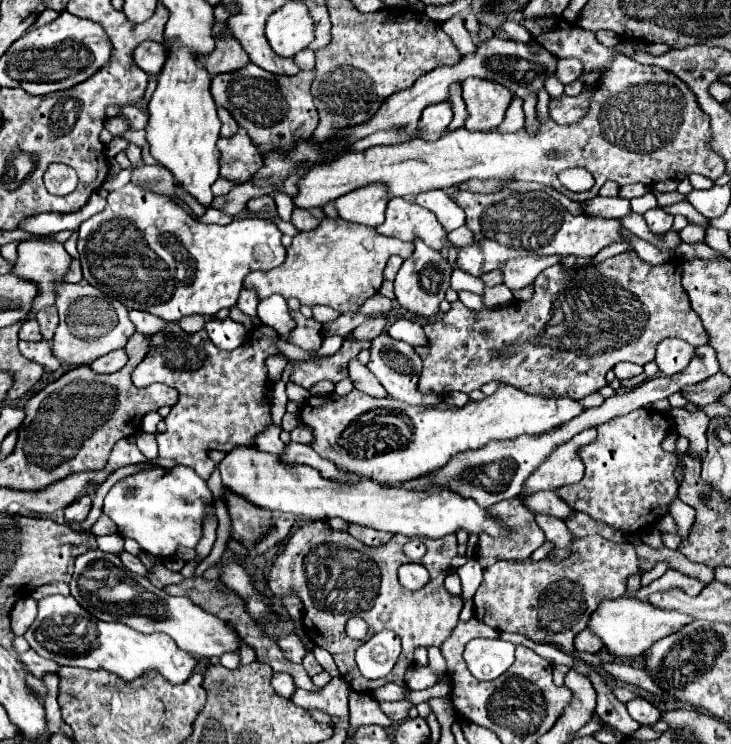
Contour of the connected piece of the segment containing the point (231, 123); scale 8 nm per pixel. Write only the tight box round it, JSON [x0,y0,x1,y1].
[218,107,238,137]

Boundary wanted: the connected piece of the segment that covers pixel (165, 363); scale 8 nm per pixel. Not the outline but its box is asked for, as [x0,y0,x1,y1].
[132,309,322,481]

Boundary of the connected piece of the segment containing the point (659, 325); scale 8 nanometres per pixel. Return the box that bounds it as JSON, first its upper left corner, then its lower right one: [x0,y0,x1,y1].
[416,251,708,399]

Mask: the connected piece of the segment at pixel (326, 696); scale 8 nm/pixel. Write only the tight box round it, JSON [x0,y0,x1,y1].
[292,677,350,721]

